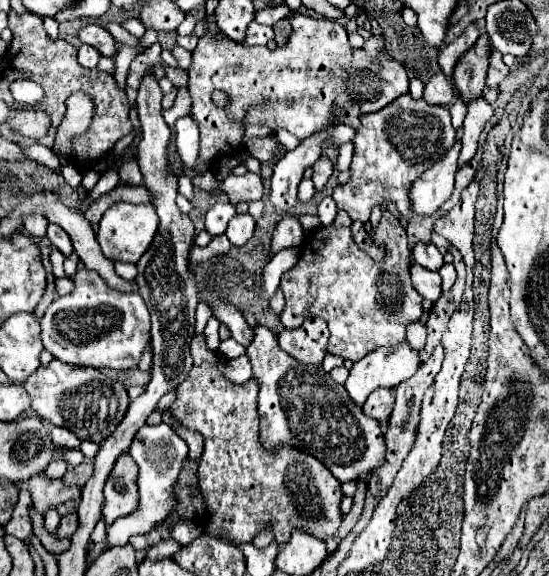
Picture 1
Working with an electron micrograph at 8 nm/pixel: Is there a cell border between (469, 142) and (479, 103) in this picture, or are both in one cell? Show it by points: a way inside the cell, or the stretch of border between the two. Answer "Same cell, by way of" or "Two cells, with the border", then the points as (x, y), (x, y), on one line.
Same cell, by way of (473, 123)

